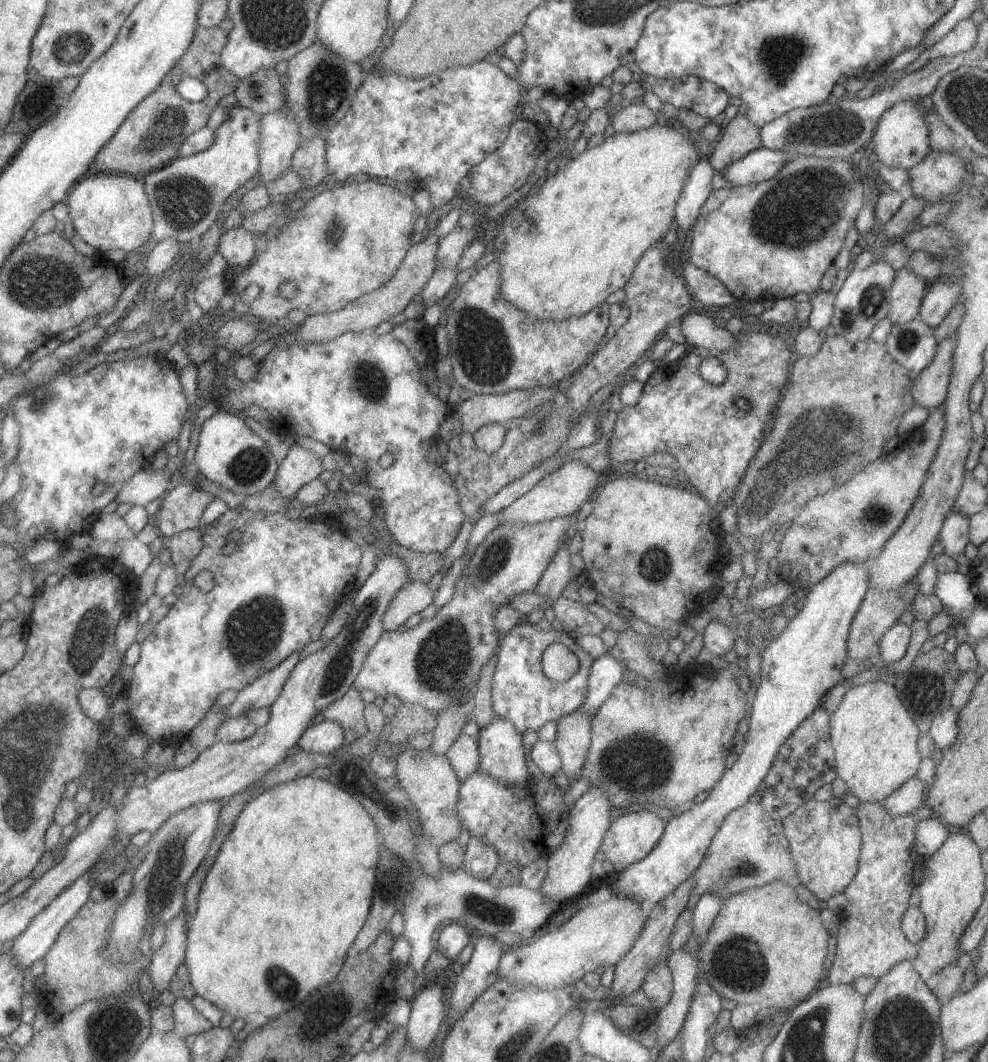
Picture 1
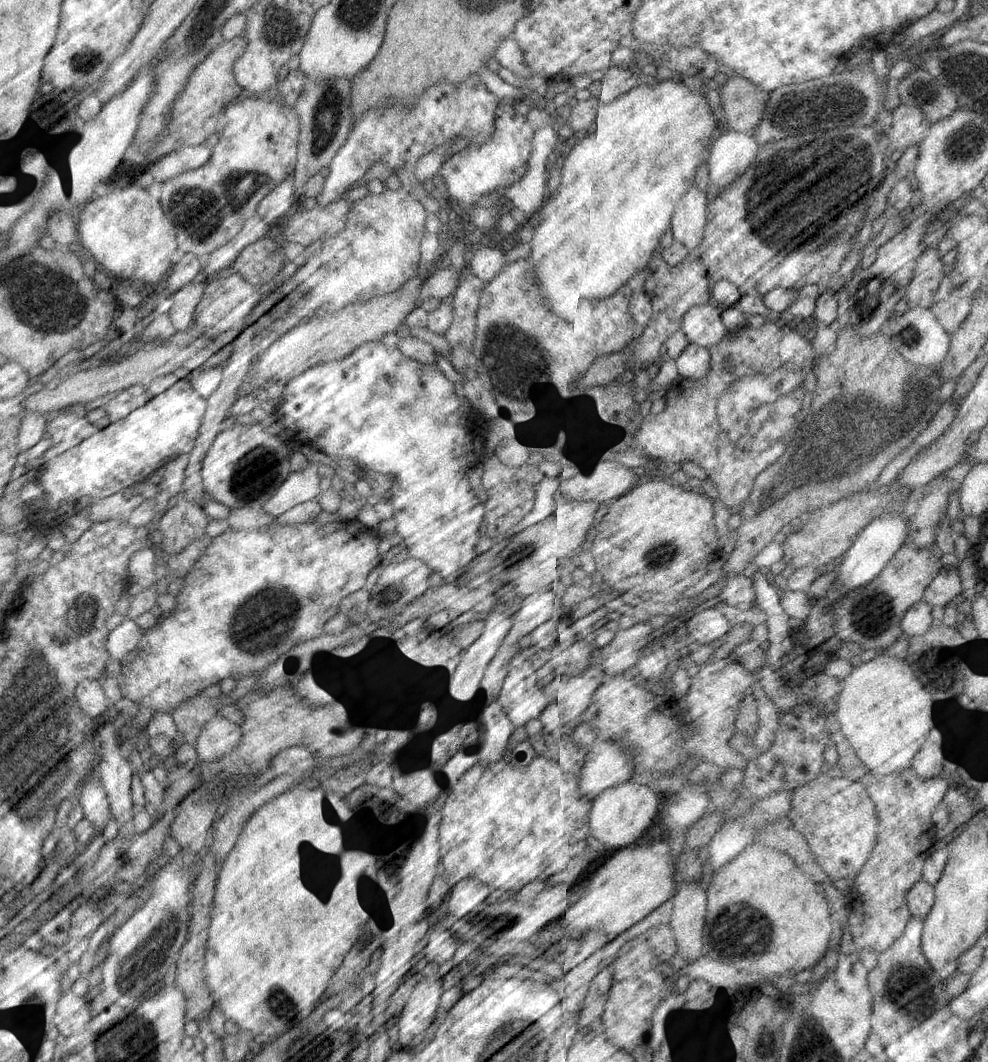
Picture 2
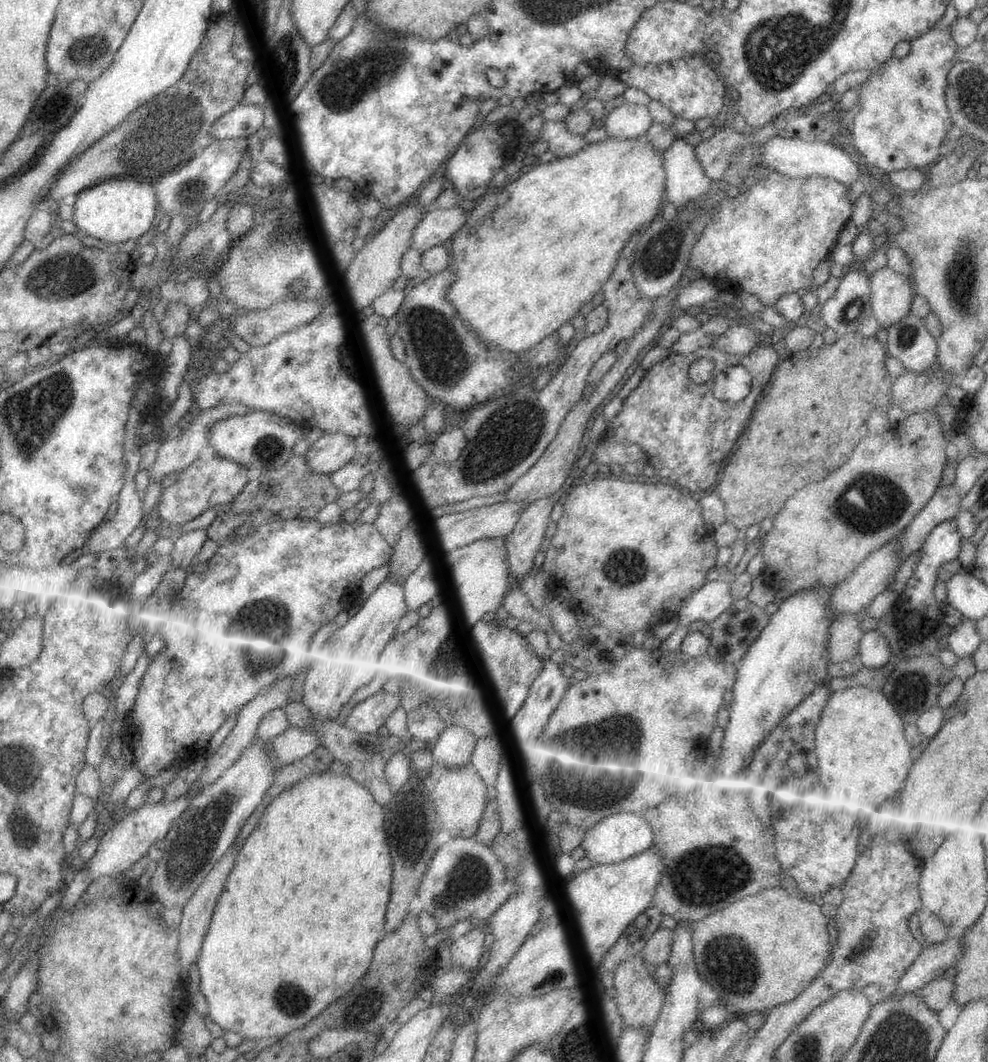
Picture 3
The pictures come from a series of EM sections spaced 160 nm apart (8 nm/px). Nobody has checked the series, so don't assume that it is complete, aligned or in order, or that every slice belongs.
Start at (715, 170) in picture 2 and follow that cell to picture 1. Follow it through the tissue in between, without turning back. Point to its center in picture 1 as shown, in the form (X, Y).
(764, 163)

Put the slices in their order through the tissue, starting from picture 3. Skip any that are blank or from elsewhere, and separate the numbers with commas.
3, 1, 2

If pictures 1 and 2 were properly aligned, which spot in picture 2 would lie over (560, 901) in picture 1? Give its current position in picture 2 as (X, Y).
(547, 906)

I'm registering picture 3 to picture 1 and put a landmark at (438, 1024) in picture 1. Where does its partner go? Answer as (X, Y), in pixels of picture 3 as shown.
(461, 1017)

